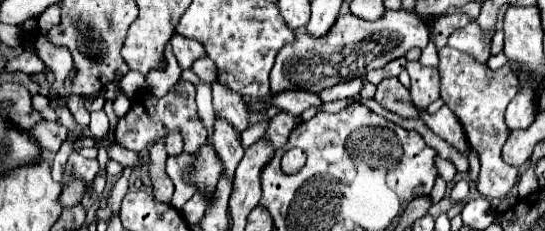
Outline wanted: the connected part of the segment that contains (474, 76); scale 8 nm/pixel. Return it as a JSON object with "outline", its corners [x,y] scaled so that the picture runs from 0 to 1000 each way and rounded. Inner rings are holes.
{"outline":[[[813,203],[813,221],[806,221],[806,316],[809,316],[809,429],[839,498],[857,576],[861,628],[879,662],[883,740],[875,775],[875,827],[897,861],[923,861],[949,792],[949,732],[923,706],[919,688],[919,636],[934,593],[923,489],[952,377],[945,316],[934,290],[901,307],[894,281],[875,273],[868,247],[828,203]]]}

